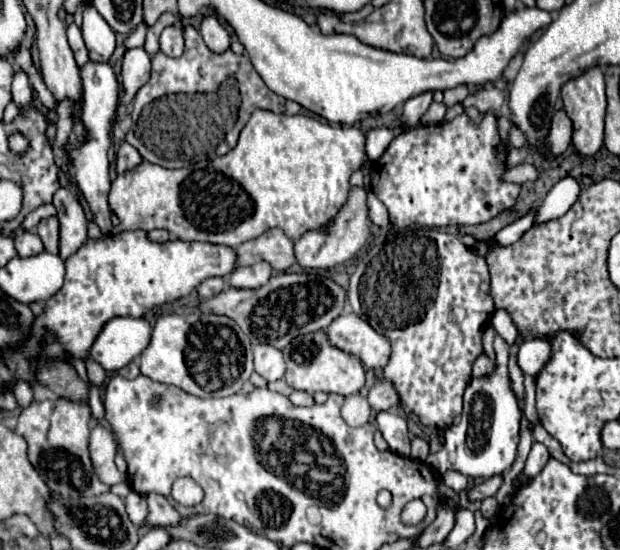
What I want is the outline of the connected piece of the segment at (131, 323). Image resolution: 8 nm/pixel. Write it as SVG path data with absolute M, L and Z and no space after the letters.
M116 317L108 321L96 337L90 357L106 371L120 371L124 365L142 355L150 339L152 327L144 317Z

